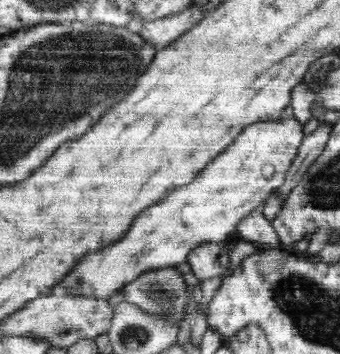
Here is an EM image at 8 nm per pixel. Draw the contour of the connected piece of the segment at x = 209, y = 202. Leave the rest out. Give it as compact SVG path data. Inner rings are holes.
M294 117L257 122L255 125L244 127L233 145L229 145L227 151L217 155L217 159L211 160L203 171L195 175L189 185L178 187L171 191L161 203L147 207L147 211L143 211L143 215L135 219L135 223L130 227L131 231L123 234L119 243L115 243L113 247L105 247L103 251L95 251L95 255L87 255L83 263L78 263L73 271L62 279L56 291L107 299L115 295L121 287L131 283L143 271L185 263L191 250L202 243L226 243L229 241L229 235L236 231L238 223L242 222L243 217L249 217L253 209L259 210L257 205L261 205L273 189L283 185L285 174L289 171L291 162L302 145L303 123L299 123Z

